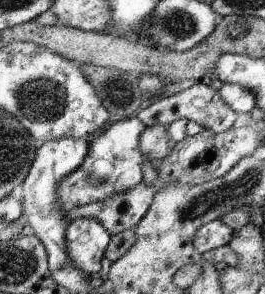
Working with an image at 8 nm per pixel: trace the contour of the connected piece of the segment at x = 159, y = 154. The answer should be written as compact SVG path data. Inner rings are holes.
M167 124L145 127L140 135L140 151L151 167L156 170L168 158L168 155L172 154L172 149L177 143L170 135L168 127Z

